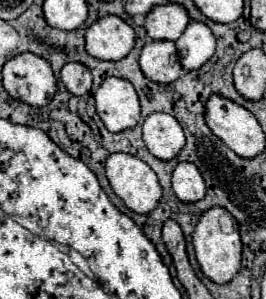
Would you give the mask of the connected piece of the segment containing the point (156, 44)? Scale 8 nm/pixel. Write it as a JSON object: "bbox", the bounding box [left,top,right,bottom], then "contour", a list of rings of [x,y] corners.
{"bbox":[140,41,182,85],"contour":[[[150,41],[140,53],[140,69],[146,79],[168,85],[182,75],[182,67],[172,41]]]}

